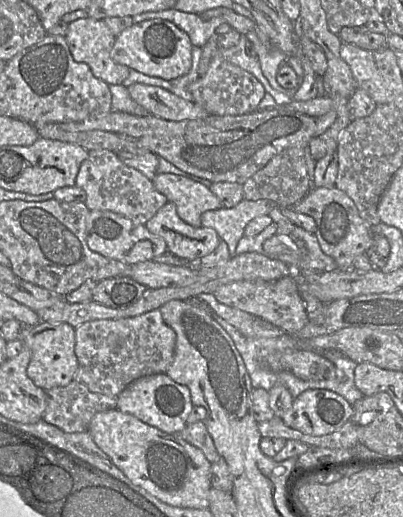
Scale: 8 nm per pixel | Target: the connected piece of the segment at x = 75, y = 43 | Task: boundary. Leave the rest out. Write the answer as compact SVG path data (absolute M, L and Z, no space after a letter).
M78 19L69 24L65 38L74 60L87 64L106 84L121 85L129 76L130 68L111 57L116 36L103 20Z

